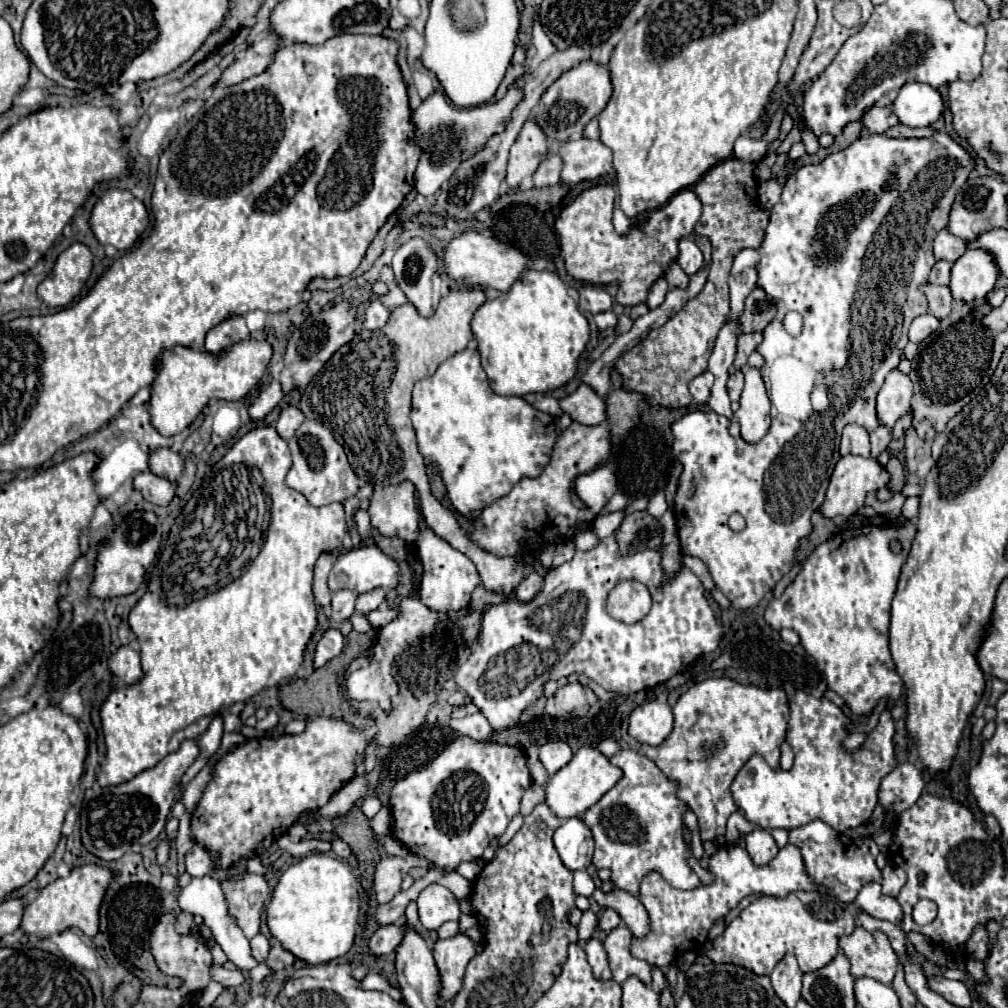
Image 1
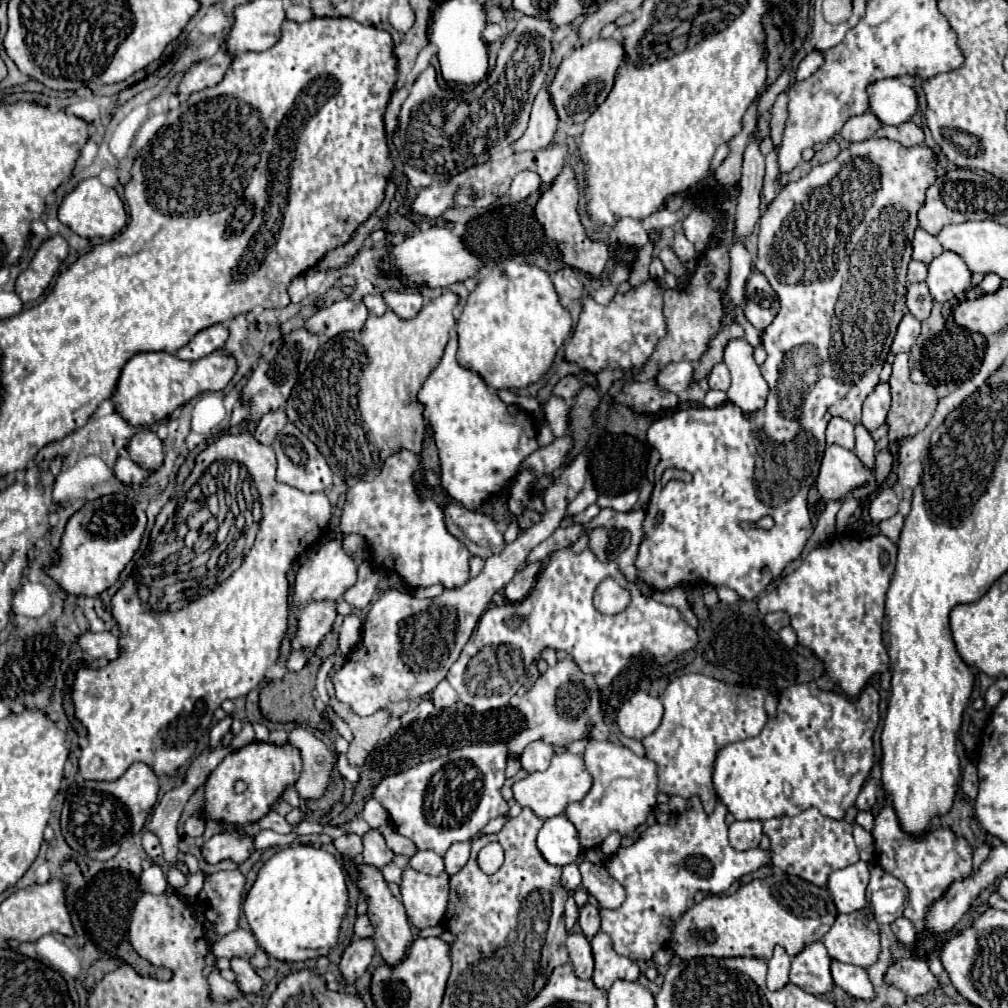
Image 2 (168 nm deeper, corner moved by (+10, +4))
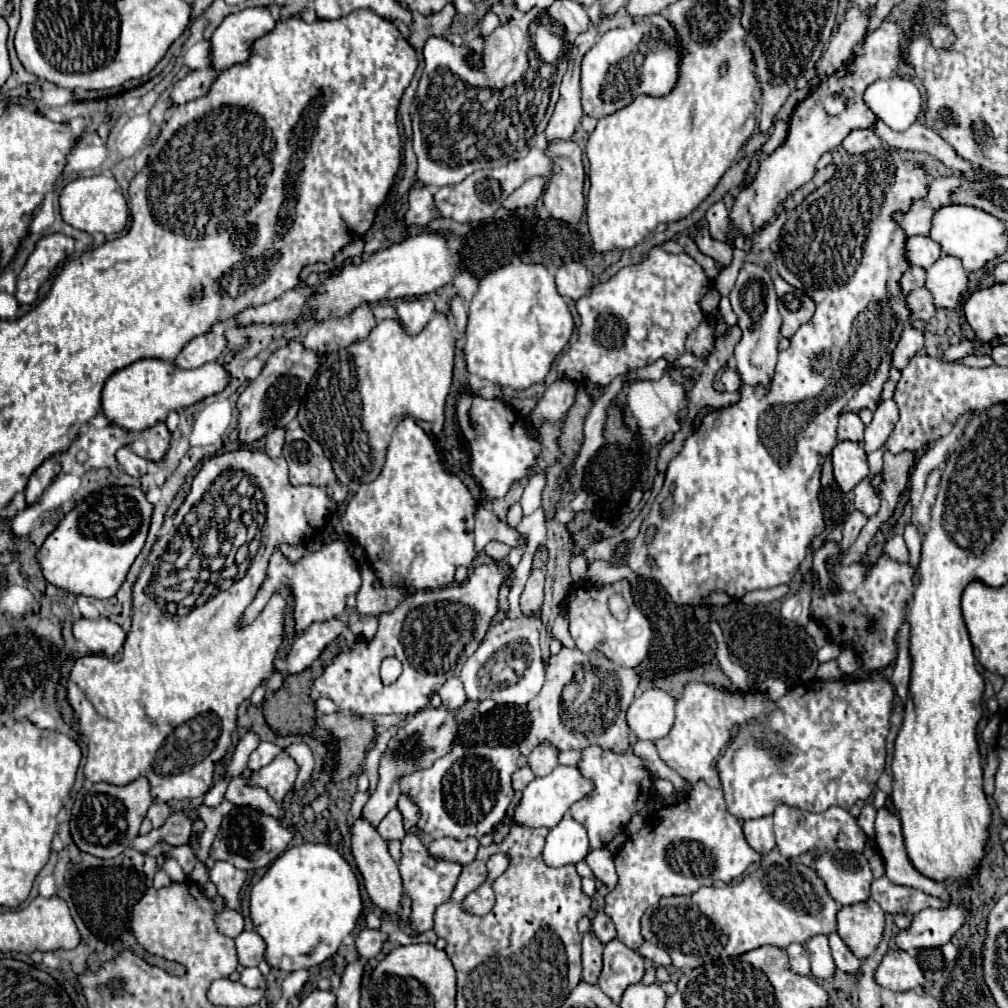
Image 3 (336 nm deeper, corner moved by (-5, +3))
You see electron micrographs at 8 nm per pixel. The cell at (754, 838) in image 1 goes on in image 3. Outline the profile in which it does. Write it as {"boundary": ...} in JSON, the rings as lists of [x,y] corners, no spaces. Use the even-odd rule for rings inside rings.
{"boundary":[[[771,817],[745,821],[743,833],[745,833],[747,843],[761,855],[767,855],[775,847],[775,833],[771,829]]]}

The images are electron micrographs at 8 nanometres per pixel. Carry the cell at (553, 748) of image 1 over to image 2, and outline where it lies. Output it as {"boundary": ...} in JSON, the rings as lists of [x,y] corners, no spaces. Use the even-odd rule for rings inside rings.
{"boundary":[[[538,740],[524,748],[524,752],[520,754],[520,764],[528,772],[538,772],[538,770],[548,768],[552,756],[554,756],[554,748],[550,744],[544,744],[542,740]]]}

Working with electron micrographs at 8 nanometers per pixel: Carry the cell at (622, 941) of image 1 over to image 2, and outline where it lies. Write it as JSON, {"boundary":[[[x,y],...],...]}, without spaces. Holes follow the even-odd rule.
{"boundary":[[[598,932],[592,938],[592,954],[594,954],[594,976],[592,982],[600,990],[608,990],[616,980],[636,982],[640,970],[636,970],[636,962],[626,956],[620,956],[612,948],[612,940],[608,934]]]}

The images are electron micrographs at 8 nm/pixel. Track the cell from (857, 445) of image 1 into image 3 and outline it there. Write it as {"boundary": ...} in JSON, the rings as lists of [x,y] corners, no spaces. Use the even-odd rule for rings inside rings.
{"boundary":[[[843,413],[839,417],[839,427],[837,427],[837,437],[839,441],[855,441],[861,443],[865,433],[865,425],[861,423],[859,415],[855,413]]]}

